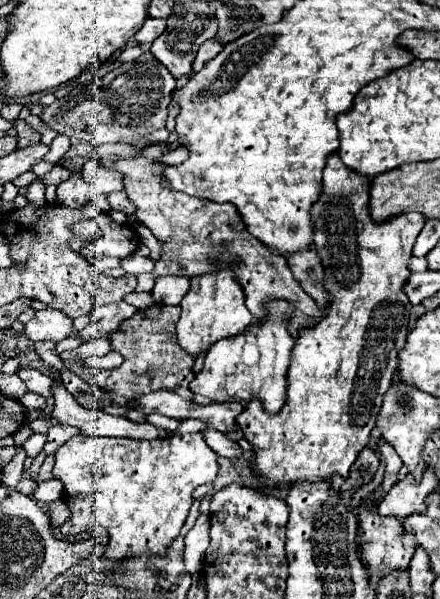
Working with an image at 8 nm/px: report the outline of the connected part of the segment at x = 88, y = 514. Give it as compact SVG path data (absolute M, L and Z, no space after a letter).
M79 433L61 445L55 457L51 473L63 483L63 501L71 511L71 517L61 525L61 533L75 535L95 525L109 533L105 567L93 567L97 573L115 569L115 561L127 555L163 555L187 519L193 489L217 475L217 455L201 433L173 433L155 441Z

